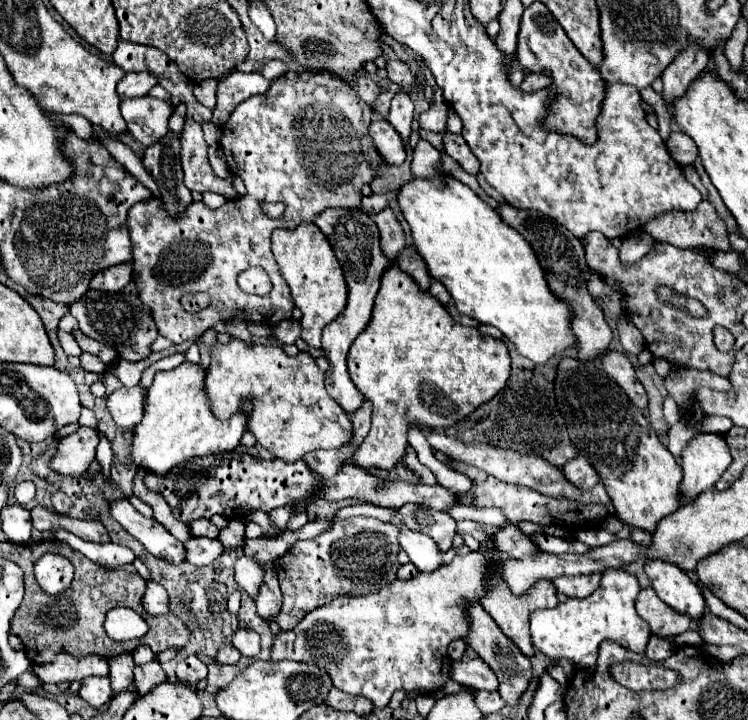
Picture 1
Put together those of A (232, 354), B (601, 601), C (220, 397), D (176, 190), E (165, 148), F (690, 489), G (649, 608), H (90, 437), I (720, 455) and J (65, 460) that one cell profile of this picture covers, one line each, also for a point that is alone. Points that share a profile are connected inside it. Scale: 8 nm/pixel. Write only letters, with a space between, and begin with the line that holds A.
A C
B
D E
F I
G
H J

